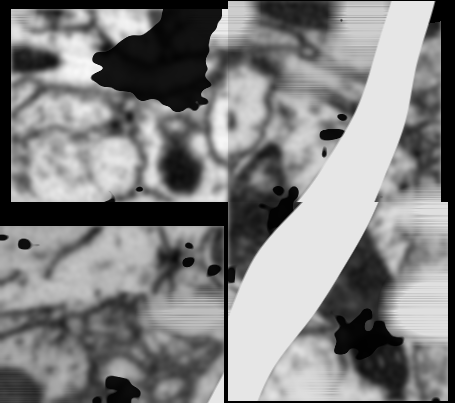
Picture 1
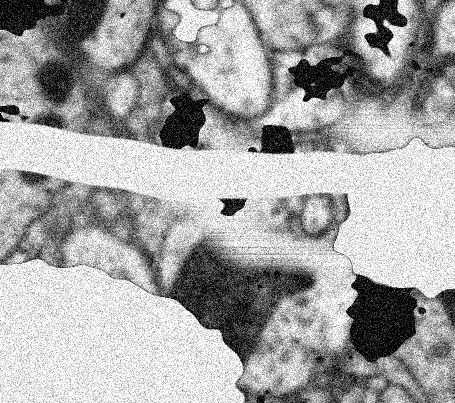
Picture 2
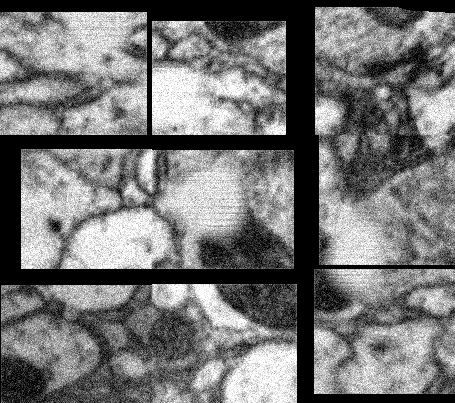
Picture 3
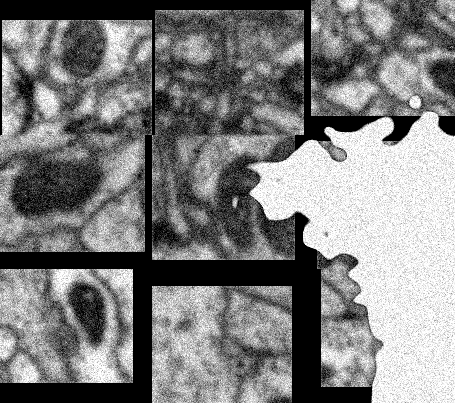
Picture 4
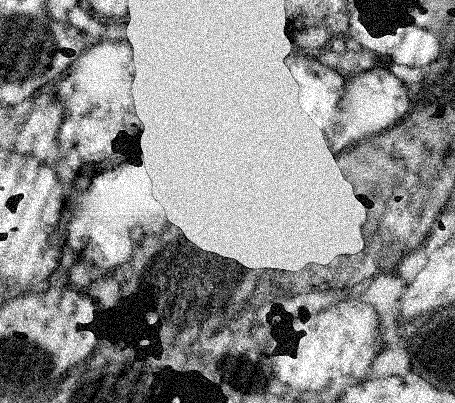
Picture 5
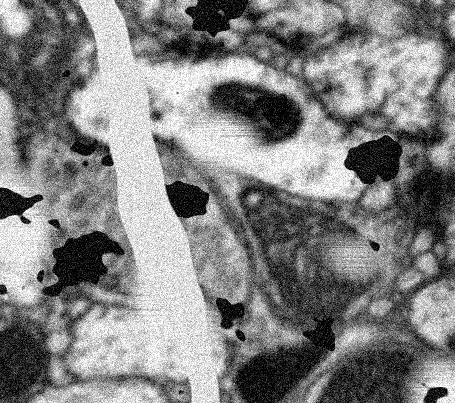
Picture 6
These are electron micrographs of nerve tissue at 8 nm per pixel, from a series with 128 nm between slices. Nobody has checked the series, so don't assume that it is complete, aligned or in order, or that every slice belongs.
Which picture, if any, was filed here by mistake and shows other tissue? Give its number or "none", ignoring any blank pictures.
4

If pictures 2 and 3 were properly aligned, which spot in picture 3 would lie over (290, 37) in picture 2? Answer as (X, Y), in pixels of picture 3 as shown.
(106, 181)

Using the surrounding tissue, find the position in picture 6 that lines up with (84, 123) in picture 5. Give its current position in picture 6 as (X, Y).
(448, 104)

